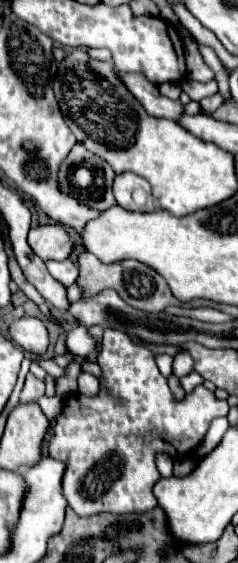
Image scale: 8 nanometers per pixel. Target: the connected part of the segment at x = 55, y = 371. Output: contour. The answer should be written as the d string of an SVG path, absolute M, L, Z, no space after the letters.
M40 357L38 361L47 374L55 378L60 378L64 375L64 369L59 367L53 360Z

